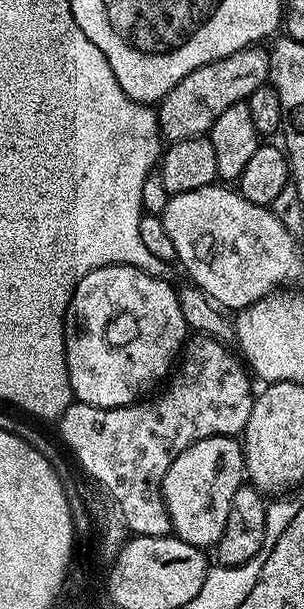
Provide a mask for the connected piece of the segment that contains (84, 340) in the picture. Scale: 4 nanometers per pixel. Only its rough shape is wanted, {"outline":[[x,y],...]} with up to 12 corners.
{"outline":[[134,266],[78,283],[64,335],[76,401],[135,405],[190,333]]}

